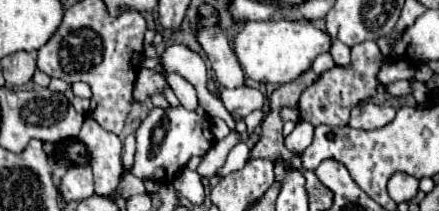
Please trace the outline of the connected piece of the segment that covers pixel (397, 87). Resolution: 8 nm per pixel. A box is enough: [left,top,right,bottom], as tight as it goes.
[386,81,410,97]

